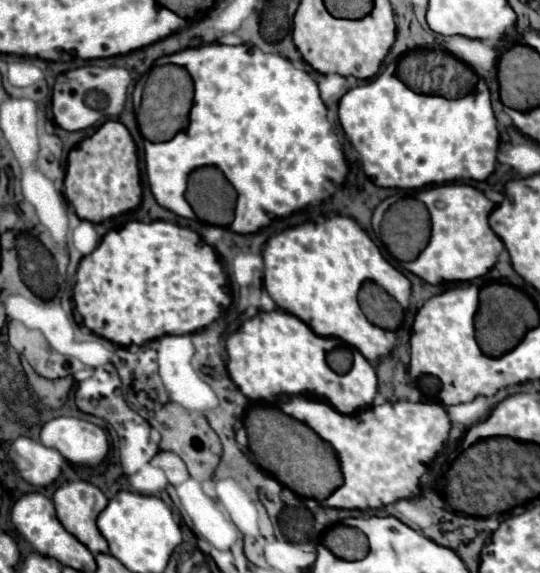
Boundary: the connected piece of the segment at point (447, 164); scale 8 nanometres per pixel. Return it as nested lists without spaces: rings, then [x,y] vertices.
[[[392,64],[378,78],[342,96],[340,124],[360,152],[364,172],[382,188],[410,190],[428,184],[486,180],[496,168],[500,134],[484,82],[474,94],[456,100],[426,96],[412,92],[396,76]]]

